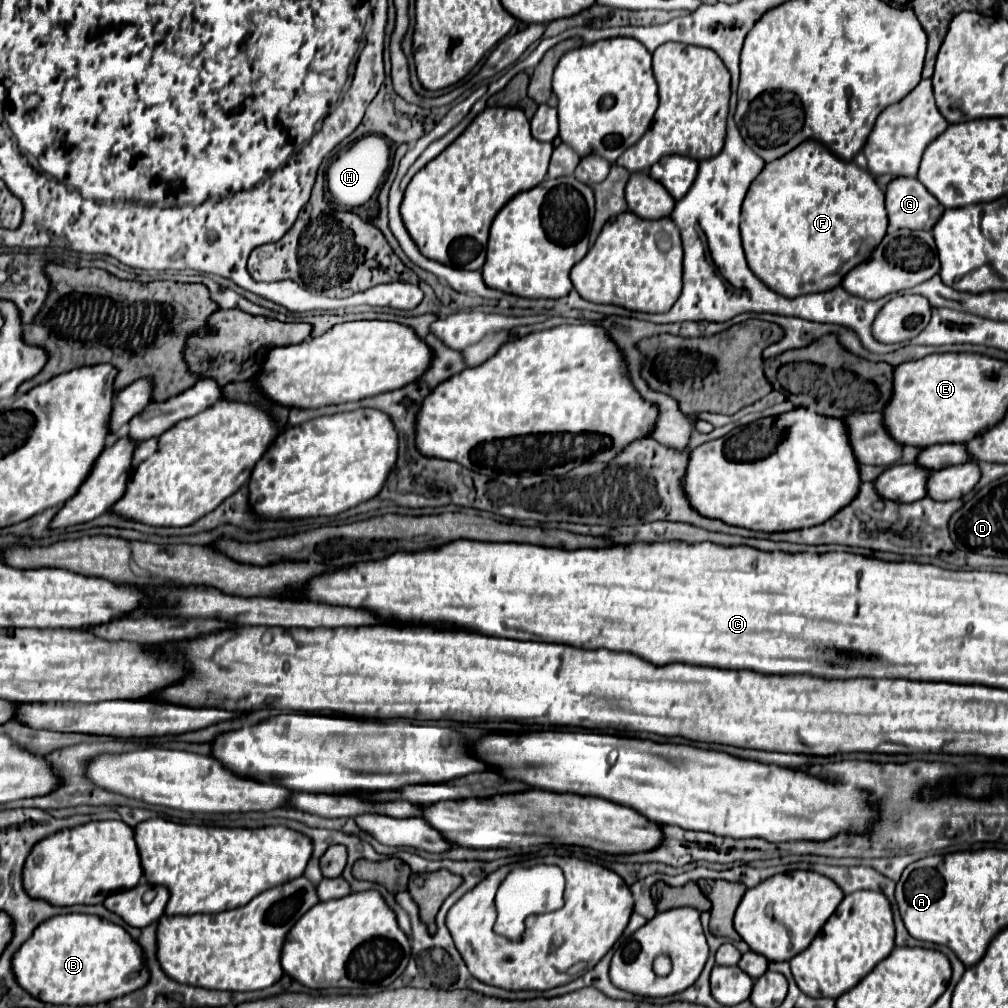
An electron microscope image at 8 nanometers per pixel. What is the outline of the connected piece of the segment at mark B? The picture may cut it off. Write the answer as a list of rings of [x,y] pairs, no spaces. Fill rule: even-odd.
[[[64,914],[44,920],[12,956],[16,982],[46,1004],[84,1006],[108,1002],[142,988],[150,974],[142,948],[124,928],[88,914]]]

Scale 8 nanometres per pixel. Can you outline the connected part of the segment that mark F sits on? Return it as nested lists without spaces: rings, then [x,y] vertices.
[[[808,140],[804,144],[800,144],[796,150],[788,152],[786,156],[778,158],[776,162],[768,162],[764,166],[764,170],[758,174],[758,178],[752,182],[744,204],[742,204],[742,222],[740,222],[740,230],[742,230],[742,244],[744,244],[744,252],[746,252],[746,260],[750,270],[774,292],[778,292],[780,296],[786,298],[796,298],[796,296],[804,296],[804,294],[812,294],[812,292],[824,292],[830,290],[832,286],[840,286],[842,278],[858,264],[866,262],[872,252],[876,250],[876,246],[880,244],[880,240],[886,236],[886,226],[888,226],[888,218],[886,218],[886,208],[884,208],[884,192],[878,188],[876,180],[860,170],[854,162],[842,162],[836,156],[832,156],[828,152],[828,148],[824,148],[822,144],[816,144],[814,140]]]

